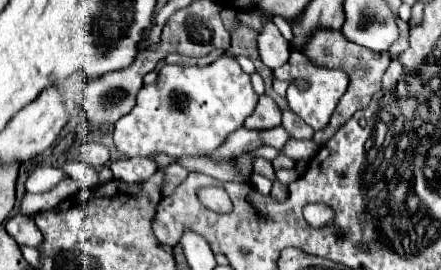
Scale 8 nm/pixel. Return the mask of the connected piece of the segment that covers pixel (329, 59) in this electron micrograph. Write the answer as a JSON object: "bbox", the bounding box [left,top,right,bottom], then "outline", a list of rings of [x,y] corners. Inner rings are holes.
{"bbox":[303,30,391,144],"outline":[[[317,30],[315,34],[311,34],[311,38],[303,44],[303,50],[305,54],[319,66],[327,66],[327,68],[341,68],[349,74],[349,88],[347,92],[341,96],[333,116],[331,116],[331,122],[327,124],[327,128],[315,132],[315,142],[317,144],[323,144],[327,142],[327,138],[331,138],[331,134],[335,134],[335,130],[339,130],[339,126],[343,122],[347,122],[357,110],[363,110],[369,106],[369,100],[373,98],[373,94],[377,90],[381,90],[381,80],[383,80],[383,74],[391,62],[389,54],[387,52],[371,52],[363,46],[357,46],[353,42],[349,42],[347,38],[343,38],[343,34],[339,30]]]}

